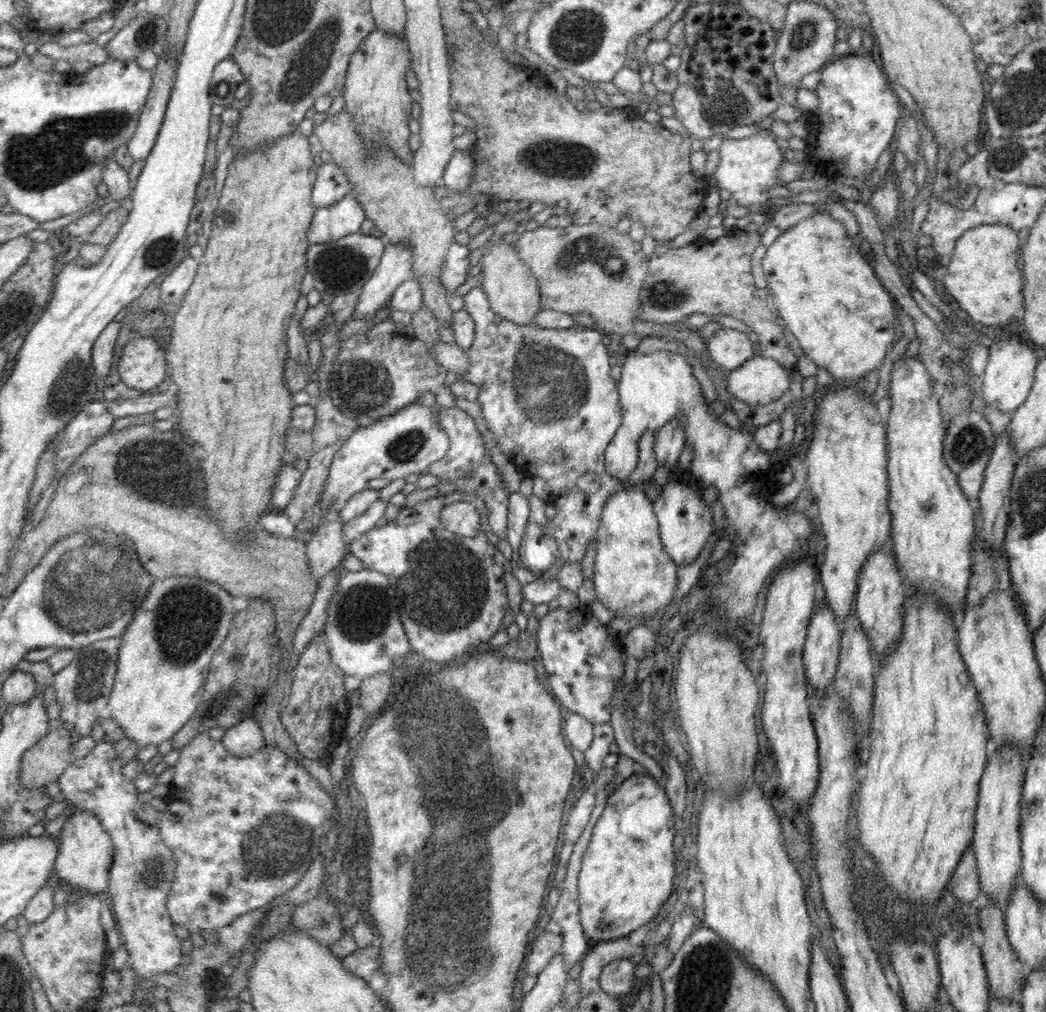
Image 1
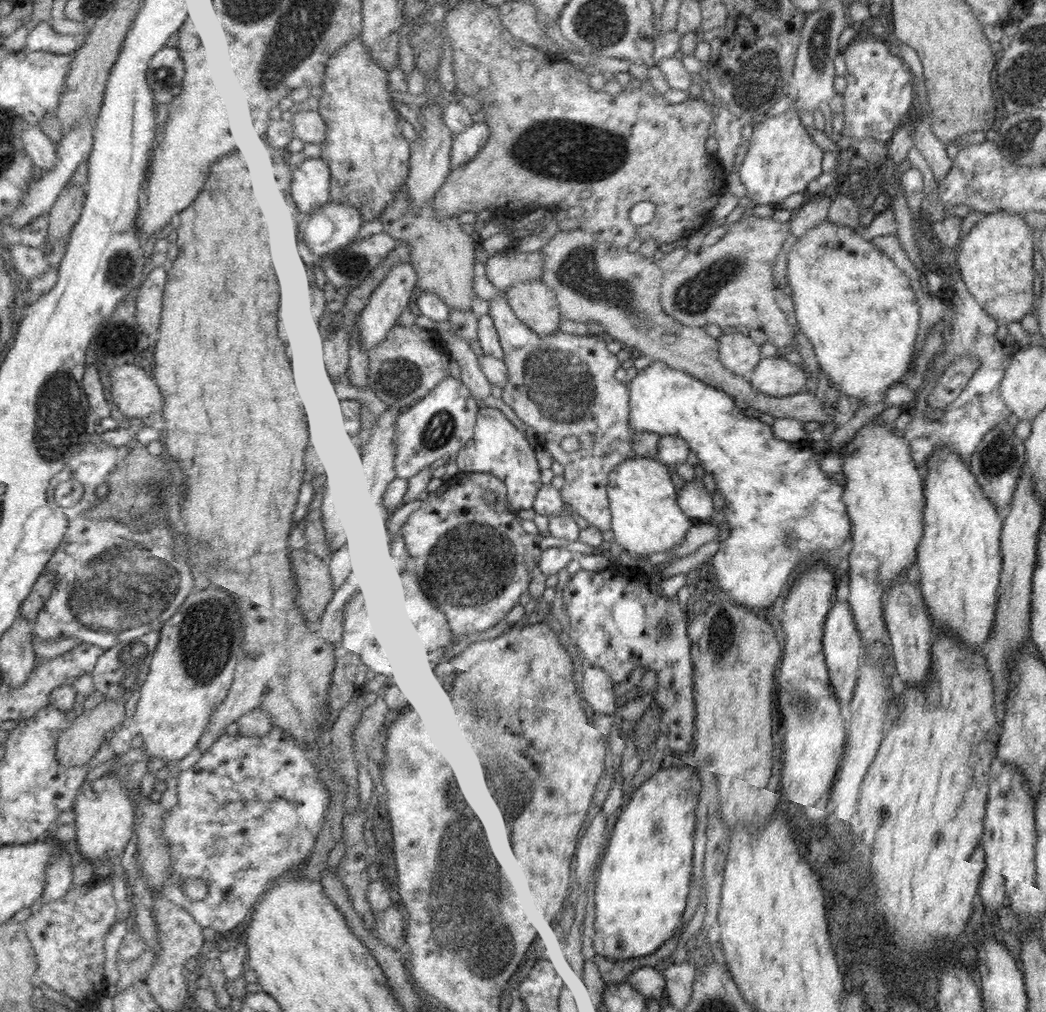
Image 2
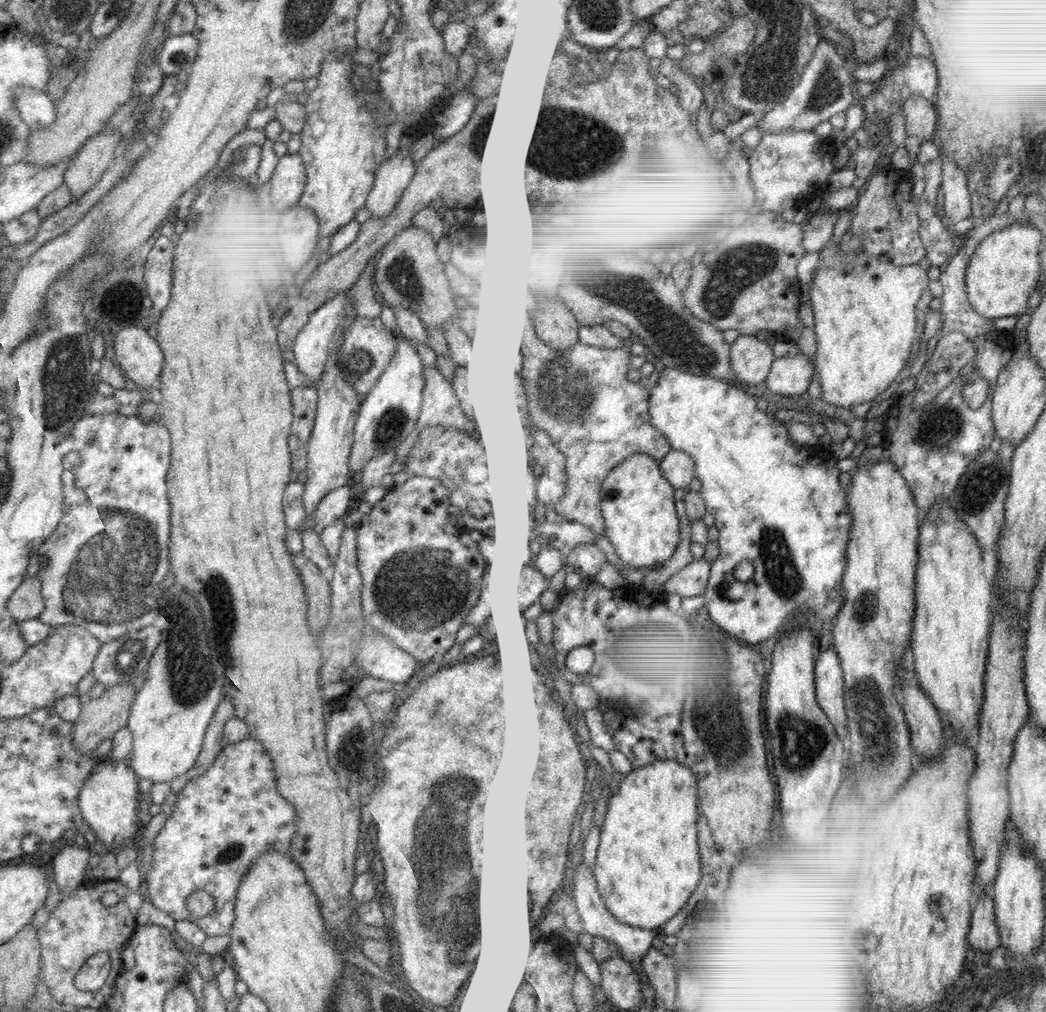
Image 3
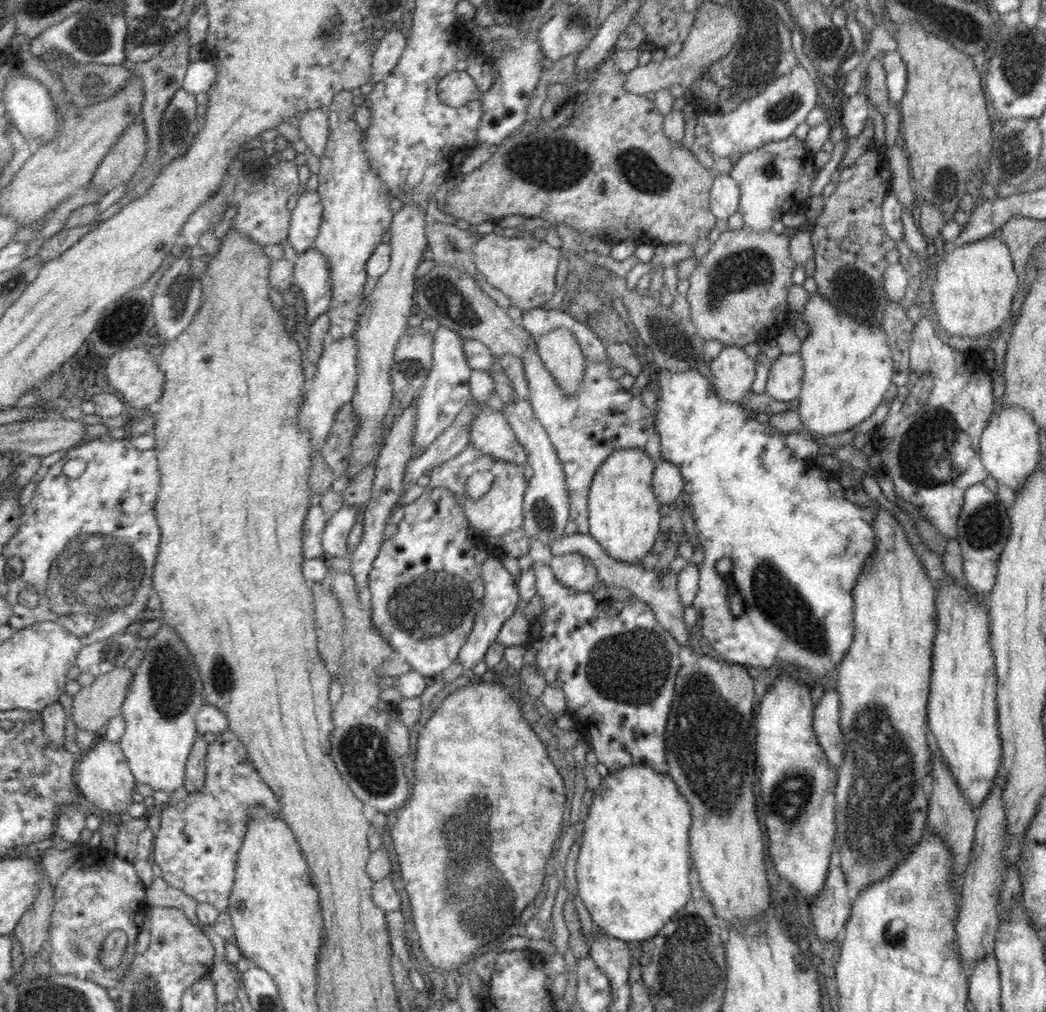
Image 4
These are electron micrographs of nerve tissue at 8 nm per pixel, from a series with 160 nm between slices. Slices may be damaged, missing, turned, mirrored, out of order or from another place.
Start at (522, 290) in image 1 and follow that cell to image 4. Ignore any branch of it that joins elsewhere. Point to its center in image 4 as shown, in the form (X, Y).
(557, 349)

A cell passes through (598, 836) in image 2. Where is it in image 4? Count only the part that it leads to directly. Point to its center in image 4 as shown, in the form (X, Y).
(611, 956)

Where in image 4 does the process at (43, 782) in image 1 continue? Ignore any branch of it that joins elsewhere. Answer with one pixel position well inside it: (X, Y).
(94, 705)

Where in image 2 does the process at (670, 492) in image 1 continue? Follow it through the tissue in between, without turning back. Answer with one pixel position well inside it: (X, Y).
(694, 499)

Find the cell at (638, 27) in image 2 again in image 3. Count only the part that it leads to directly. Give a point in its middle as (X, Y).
(600, 16)

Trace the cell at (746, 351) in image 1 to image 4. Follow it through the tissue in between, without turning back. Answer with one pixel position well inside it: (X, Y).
(733, 372)

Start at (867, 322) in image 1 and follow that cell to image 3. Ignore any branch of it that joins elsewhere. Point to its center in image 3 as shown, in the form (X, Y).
(864, 310)

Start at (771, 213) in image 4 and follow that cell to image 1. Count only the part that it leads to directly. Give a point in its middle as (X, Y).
(747, 165)

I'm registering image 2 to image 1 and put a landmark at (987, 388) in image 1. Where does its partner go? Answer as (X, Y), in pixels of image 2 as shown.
(1010, 377)

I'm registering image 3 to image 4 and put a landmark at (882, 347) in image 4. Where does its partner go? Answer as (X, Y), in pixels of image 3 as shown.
(900, 335)

